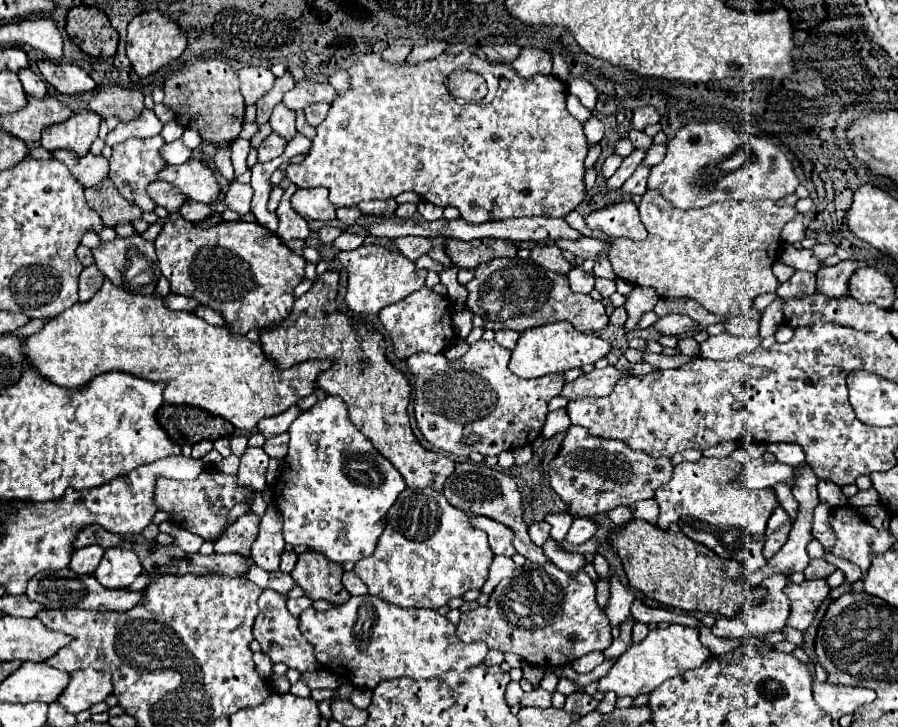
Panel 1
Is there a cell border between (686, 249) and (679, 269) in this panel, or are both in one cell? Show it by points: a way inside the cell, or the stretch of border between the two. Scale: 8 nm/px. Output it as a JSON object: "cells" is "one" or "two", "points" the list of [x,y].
{"cells":"one","points":[[680,260]]}

